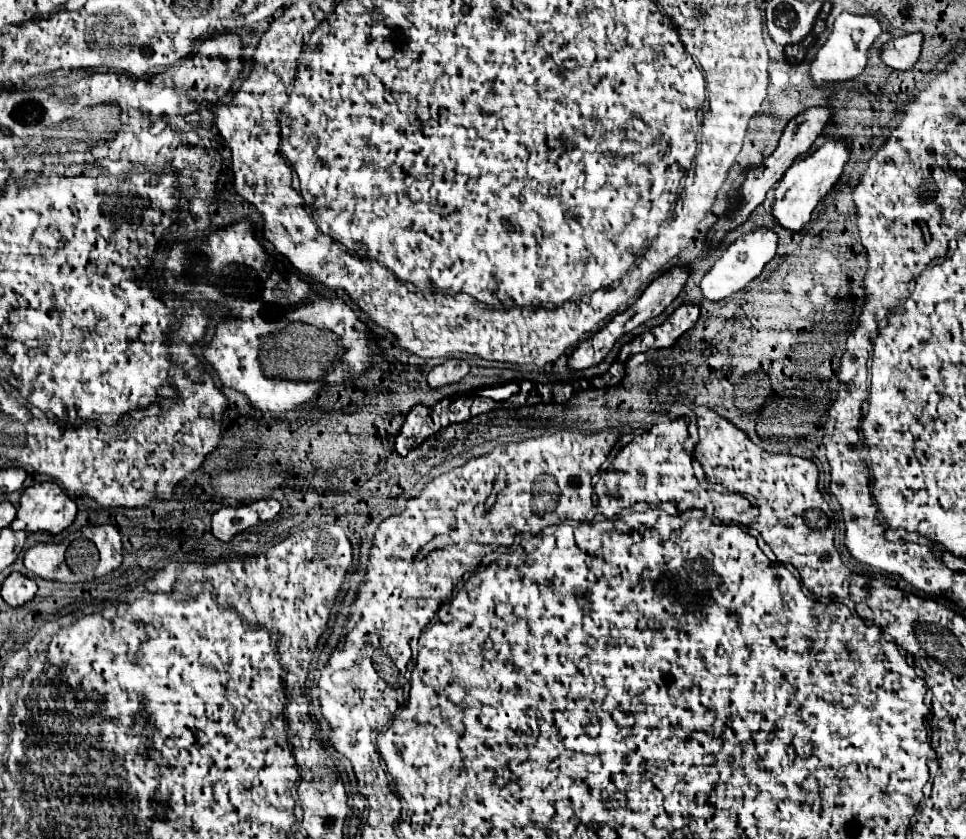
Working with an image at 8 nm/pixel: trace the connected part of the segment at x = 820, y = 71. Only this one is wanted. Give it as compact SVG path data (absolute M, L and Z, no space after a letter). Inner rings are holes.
M841 13L835 21L833 33L829 35L827 43L819 49L817 59L811 63L809 75L813 79L813 85L819 89L825 89L835 83L853 81L855 77L859 77L867 63L867 49L873 45L873 41L879 35L881 35L881 25L875 17L869 17L869 15L859 17L859 15L851 15L851 13Z

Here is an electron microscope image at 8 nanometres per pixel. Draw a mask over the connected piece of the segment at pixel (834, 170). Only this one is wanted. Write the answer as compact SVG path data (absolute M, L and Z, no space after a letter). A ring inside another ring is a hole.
M829 139L825 145L821 145L815 153L809 157L795 161L775 187L775 203L771 209L771 215L775 223L787 231L801 231L803 225L811 219L811 211L817 207L817 203L831 191L831 187L837 183L845 163L849 159L849 143L843 139Z

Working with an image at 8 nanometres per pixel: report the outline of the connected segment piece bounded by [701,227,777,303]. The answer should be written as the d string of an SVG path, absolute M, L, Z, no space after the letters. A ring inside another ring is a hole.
M755 229L751 233L741 235L735 243L731 243L723 255L713 263L713 267L709 269L709 273L701 279L701 293L707 301L721 301L725 297L729 297L731 293L741 291L743 287L747 287L761 271L763 267L775 257L777 251L777 235L769 229Z

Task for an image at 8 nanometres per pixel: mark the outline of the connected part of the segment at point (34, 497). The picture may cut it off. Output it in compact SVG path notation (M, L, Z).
M39 483L21 493L17 517L11 523L13 531L43 531L59 535L77 515L77 505L55 483Z

